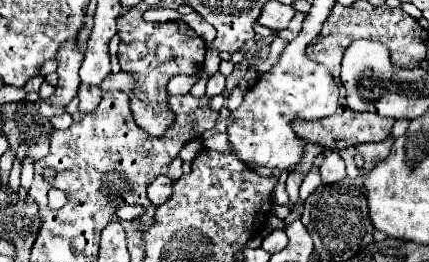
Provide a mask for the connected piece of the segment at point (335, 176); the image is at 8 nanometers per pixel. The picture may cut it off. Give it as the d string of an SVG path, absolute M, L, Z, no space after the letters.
M324 149L324 163L320 165L320 177L322 177L322 185L332 185L346 177L344 161L338 149Z

